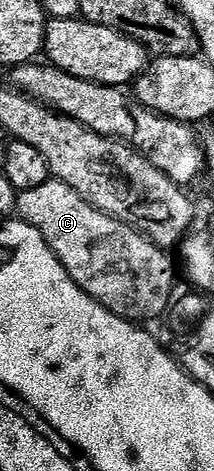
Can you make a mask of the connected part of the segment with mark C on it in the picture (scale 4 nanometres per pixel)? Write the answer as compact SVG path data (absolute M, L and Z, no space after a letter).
M50 180L47 184L39 184L39 188L20 191L17 195L17 214L22 222L31 224L47 240L51 252L69 269L70 276L97 301L115 316L126 318L128 322L149 324L152 318L160 319L174 301L173 294L173 262L166 251L146 238L138 230L132 230L127 224L99 212L79 192L67 188L67 184Z

